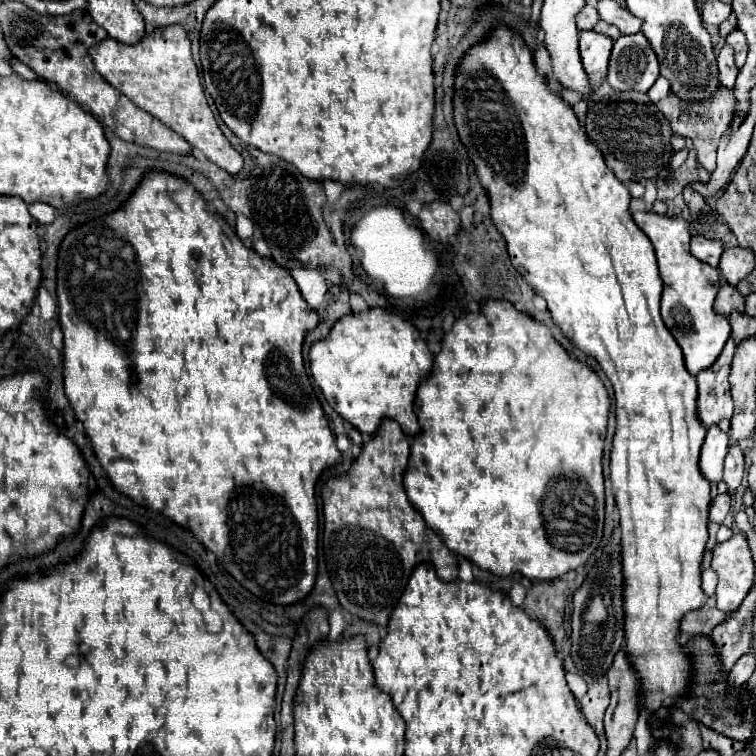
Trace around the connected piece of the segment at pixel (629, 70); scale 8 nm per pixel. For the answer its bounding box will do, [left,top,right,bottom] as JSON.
[608,32,670,102]

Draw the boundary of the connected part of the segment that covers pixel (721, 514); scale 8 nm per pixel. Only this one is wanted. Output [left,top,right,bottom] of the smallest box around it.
[710,494,732,524]

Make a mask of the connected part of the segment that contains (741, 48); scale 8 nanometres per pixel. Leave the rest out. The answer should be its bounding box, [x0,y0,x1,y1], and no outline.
[726,28,748,68]

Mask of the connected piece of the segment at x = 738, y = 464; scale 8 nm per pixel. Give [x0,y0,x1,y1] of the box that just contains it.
[724,446,744,492]

